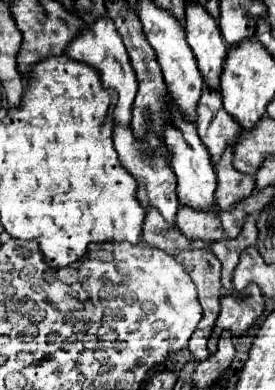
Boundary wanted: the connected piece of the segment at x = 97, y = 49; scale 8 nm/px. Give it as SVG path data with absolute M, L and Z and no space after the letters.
M100 18L100 20L96 20L96 24L86 24L84 22L82 28L80 28L80 34L76 36L76 40L72 40L68 44L68 48L64 52L66 52L66 56L70 56L70 58L74 58L78 62L90 64L90 66L94 66L100 72L102 86L104 88L114 88L118 92L118 96L120 96L118 104L116 104L116 110L114 110L116 122L118 124L130 124L132 102L134 102L134 96L138 92L138 82L134 78L126 46L122 42L120 34L116 32L114 22L110 18Z

